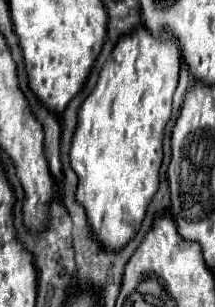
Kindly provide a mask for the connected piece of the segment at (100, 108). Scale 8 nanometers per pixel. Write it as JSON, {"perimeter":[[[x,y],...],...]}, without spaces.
{"perimeter":[[[143,25],[123,35],[105,67],[99,73],[99,81],[93,93],[83,101],[77,117],[77,129],[73,133],[71,145],[71,167],[79,177],[77,201],[87,213],[87,223],[93,229],[99,243],[109,249],[121,249],[127,245],[137,233],[145,211],[157,193],[159,187],[159,167],[163,159],[163,131],[171,117],[171,97],[179,79],[179,61],[181,49],[177,49],[177,41],[163,33],[161,37],[153,37]]]}

